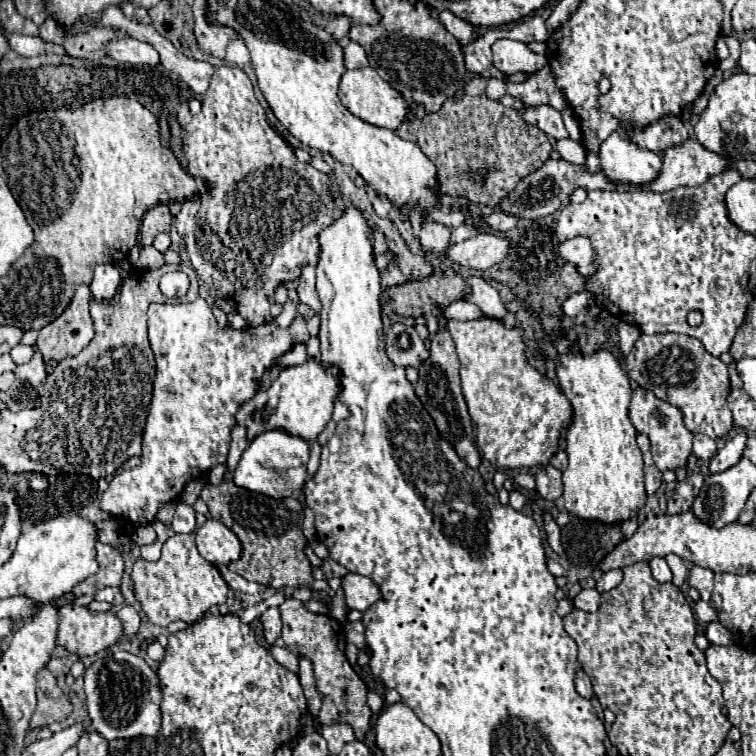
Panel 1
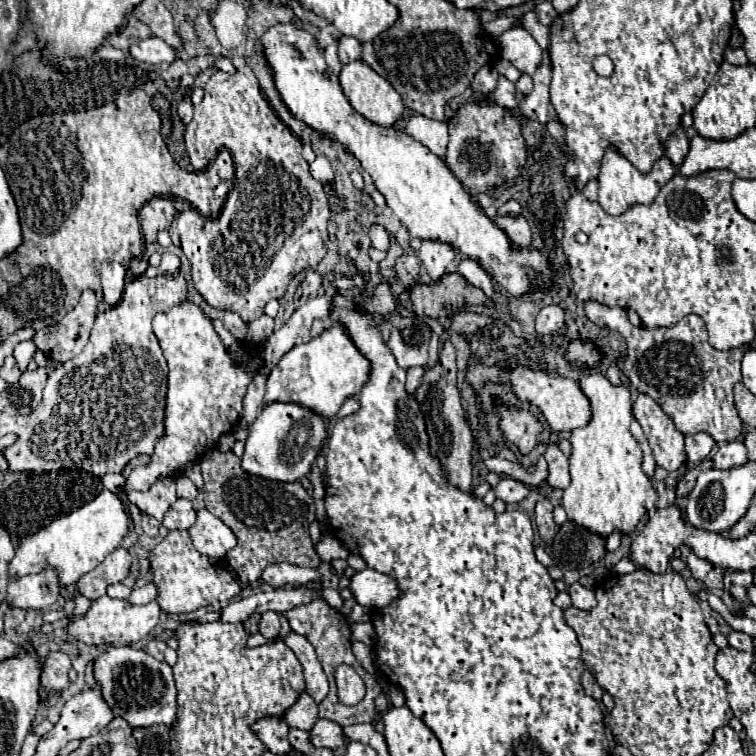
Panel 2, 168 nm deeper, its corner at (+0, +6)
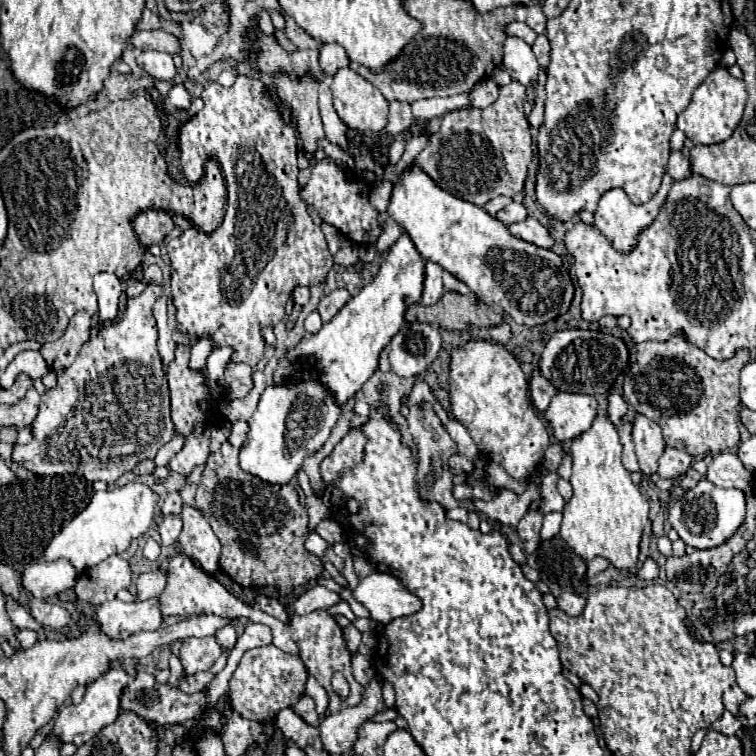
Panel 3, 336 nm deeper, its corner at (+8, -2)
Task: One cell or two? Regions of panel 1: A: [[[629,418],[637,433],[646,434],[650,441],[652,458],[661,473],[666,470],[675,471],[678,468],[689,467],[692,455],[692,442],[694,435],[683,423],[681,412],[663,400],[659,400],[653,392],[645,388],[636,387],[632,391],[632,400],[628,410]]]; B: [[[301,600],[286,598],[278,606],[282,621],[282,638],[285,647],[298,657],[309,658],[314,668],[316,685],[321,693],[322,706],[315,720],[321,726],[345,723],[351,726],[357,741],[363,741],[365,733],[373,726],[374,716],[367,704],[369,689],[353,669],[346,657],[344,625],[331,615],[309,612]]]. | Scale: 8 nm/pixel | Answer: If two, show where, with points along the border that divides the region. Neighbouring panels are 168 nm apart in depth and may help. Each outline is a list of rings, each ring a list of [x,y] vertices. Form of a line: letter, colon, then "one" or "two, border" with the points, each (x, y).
A: one
B: one

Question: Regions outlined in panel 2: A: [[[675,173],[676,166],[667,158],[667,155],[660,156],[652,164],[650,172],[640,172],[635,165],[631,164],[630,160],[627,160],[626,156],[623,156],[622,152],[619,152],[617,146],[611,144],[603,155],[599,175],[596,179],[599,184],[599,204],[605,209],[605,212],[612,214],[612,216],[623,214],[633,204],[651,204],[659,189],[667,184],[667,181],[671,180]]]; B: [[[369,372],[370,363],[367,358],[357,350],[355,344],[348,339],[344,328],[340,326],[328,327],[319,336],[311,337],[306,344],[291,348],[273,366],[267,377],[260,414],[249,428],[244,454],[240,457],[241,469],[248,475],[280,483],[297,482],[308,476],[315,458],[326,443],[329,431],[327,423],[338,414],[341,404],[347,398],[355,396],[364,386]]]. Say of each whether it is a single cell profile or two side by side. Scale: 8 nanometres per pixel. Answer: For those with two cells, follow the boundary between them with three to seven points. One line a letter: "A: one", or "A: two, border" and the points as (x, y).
A: one
B: two, border (261, 408), (273, 402), (293, 402), (306, 410), (320, 415), (326, 423)

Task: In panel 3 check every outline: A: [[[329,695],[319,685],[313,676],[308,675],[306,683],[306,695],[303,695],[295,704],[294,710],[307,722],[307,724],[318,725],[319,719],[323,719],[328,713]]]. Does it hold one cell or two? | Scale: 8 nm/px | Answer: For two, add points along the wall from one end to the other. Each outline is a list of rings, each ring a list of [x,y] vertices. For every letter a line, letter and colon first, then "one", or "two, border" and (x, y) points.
A: two, border (306, 695), (314, 701), (315, 711), (320, 718)

